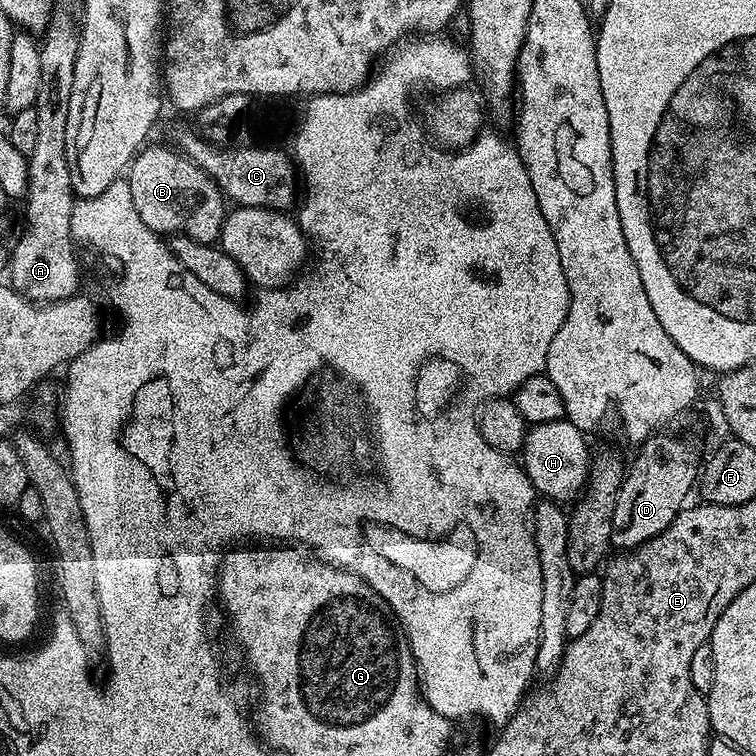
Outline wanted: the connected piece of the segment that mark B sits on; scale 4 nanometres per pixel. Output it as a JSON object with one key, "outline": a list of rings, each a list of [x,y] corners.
{"outline":[[[149,143],[136,153],[126,169],[128,196],[134,198],[138,218],[146,222],[149,233],[161,232],[164,238],[185,236],[194,242],[216,244],[226,215],[226,197],[216,181],[203,172],[193,160],[175,147],[163,148]]]}

